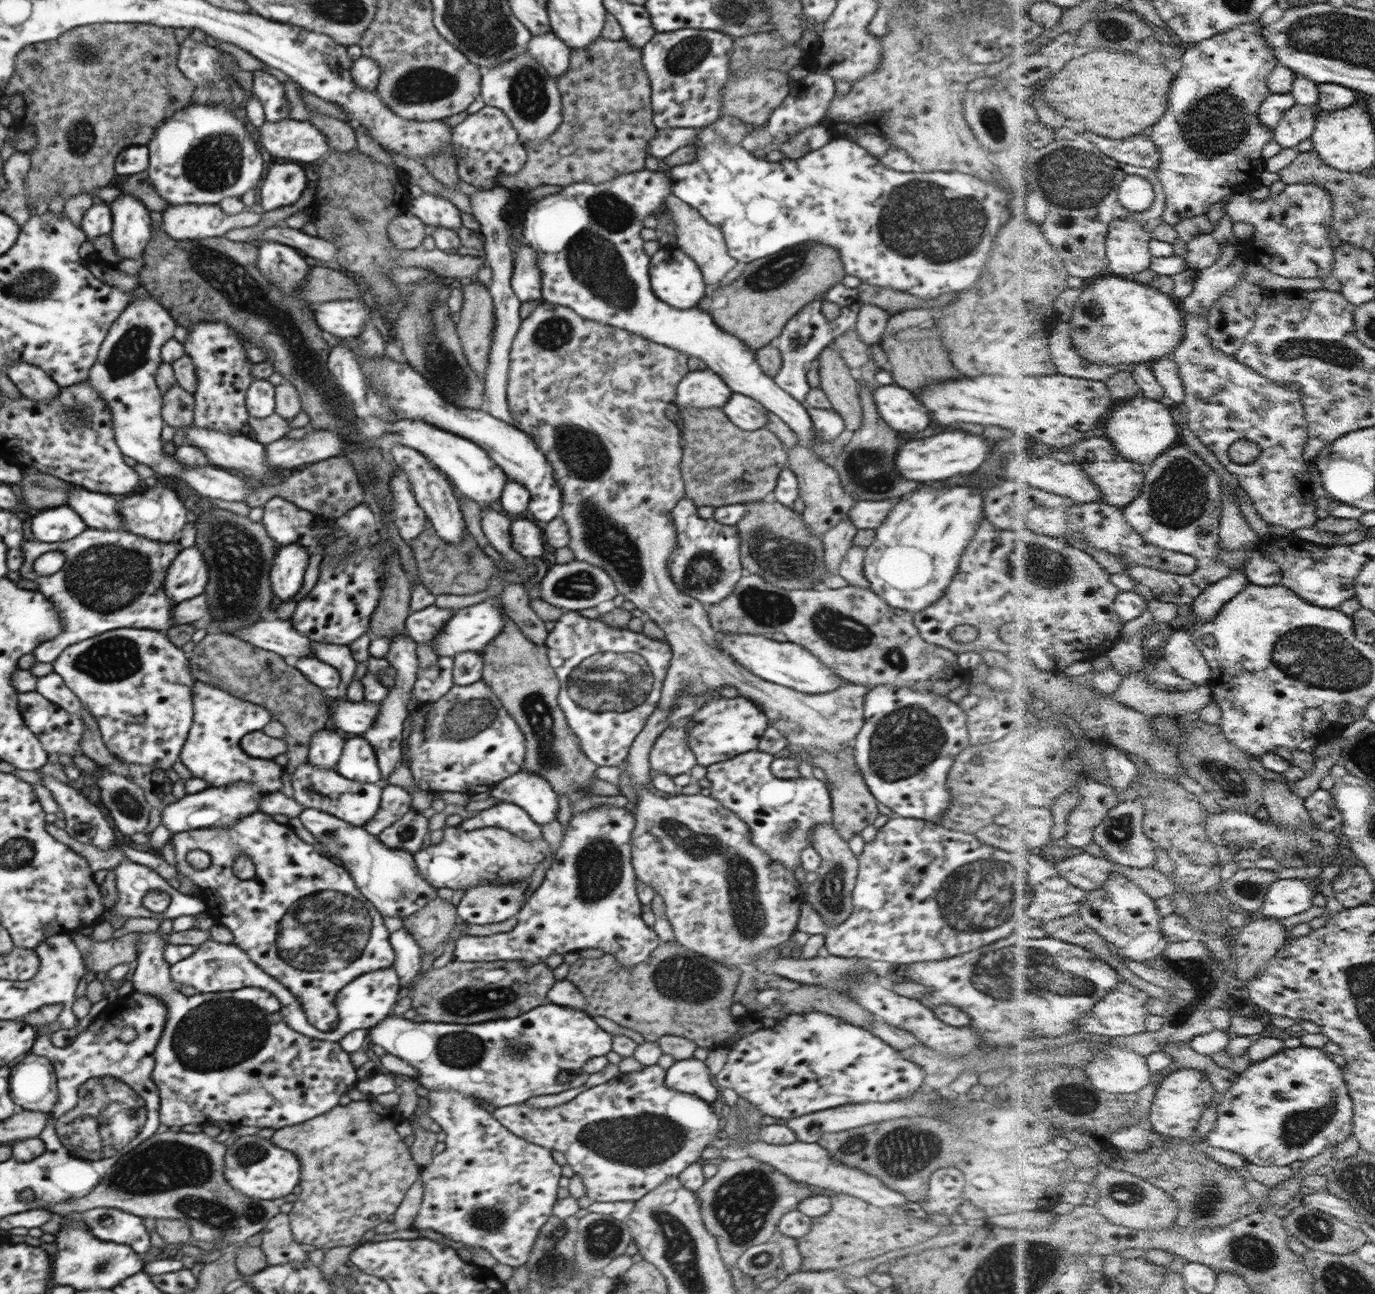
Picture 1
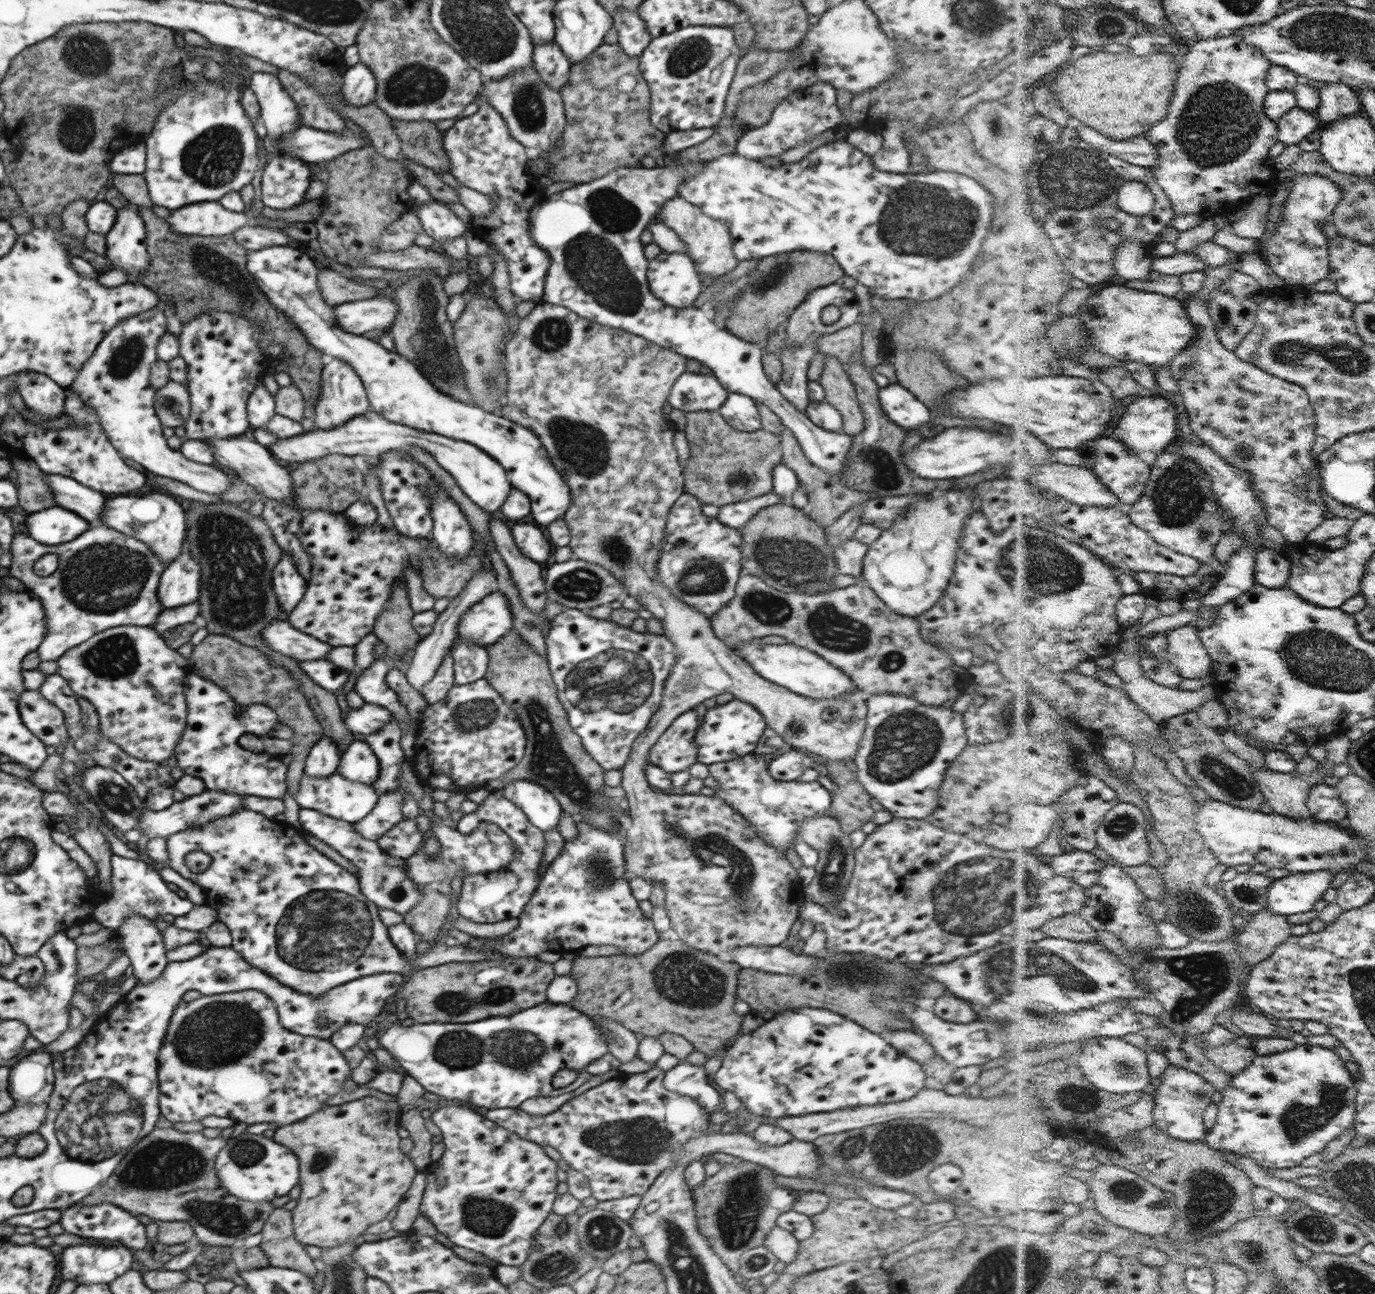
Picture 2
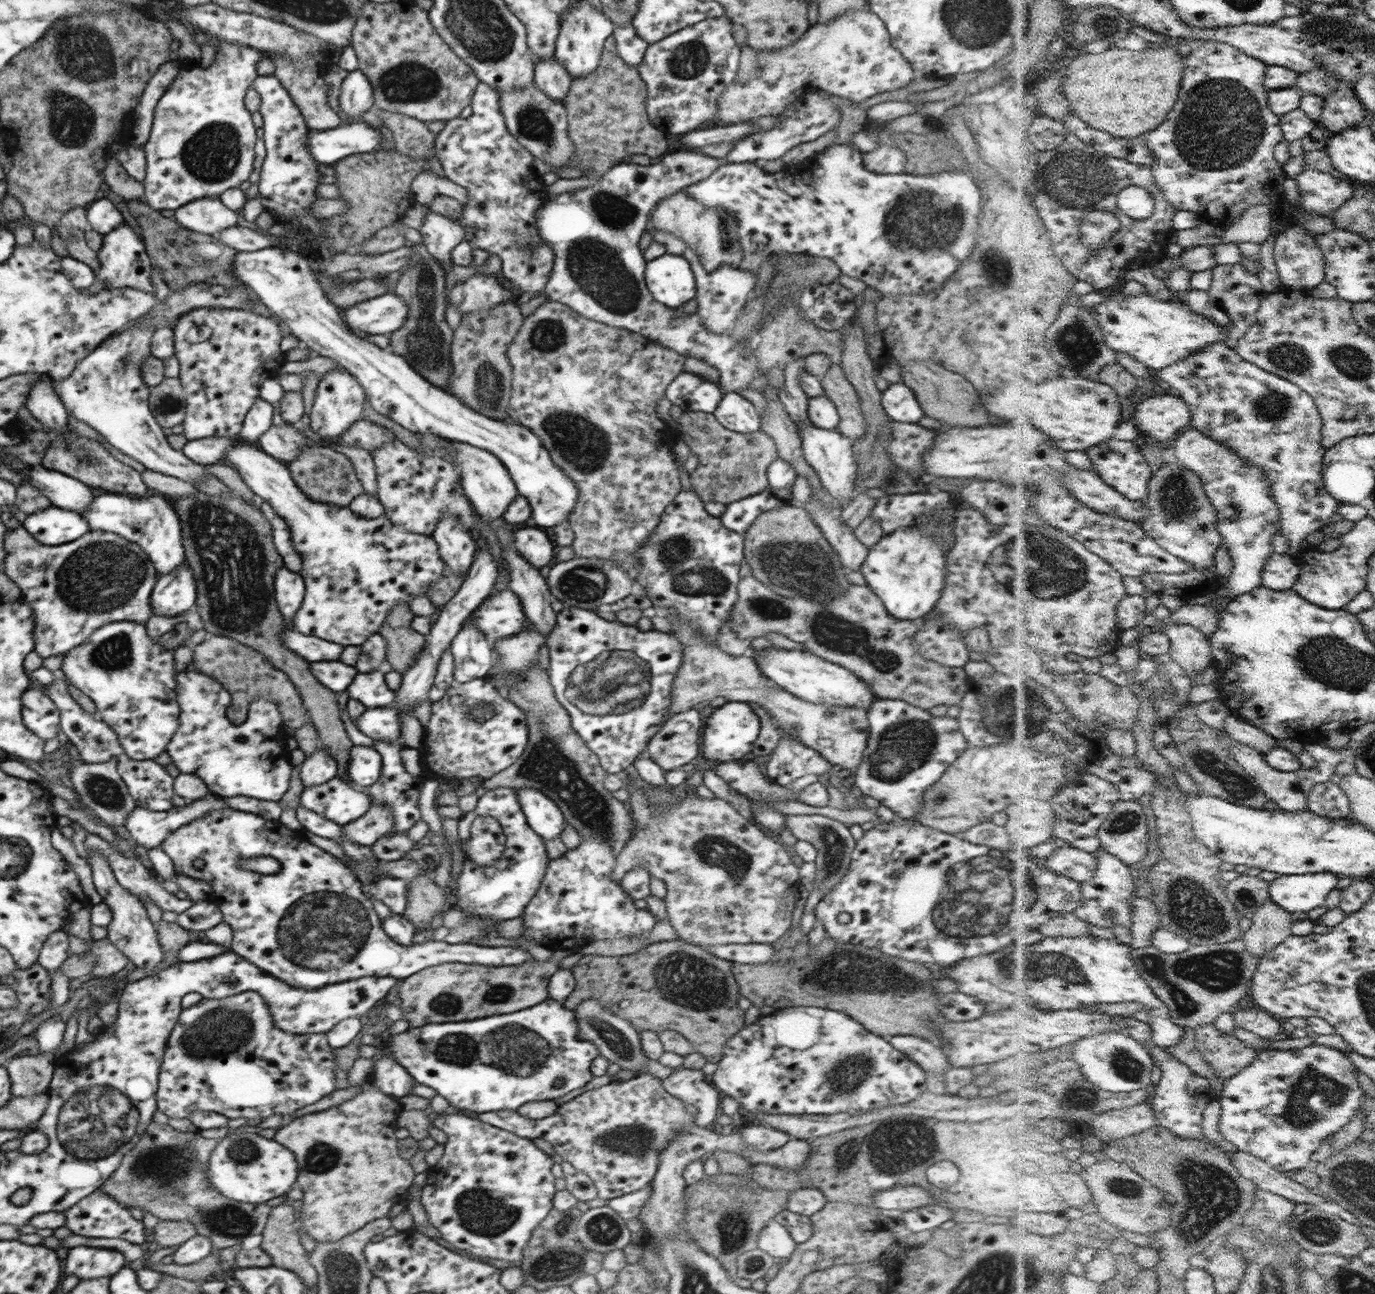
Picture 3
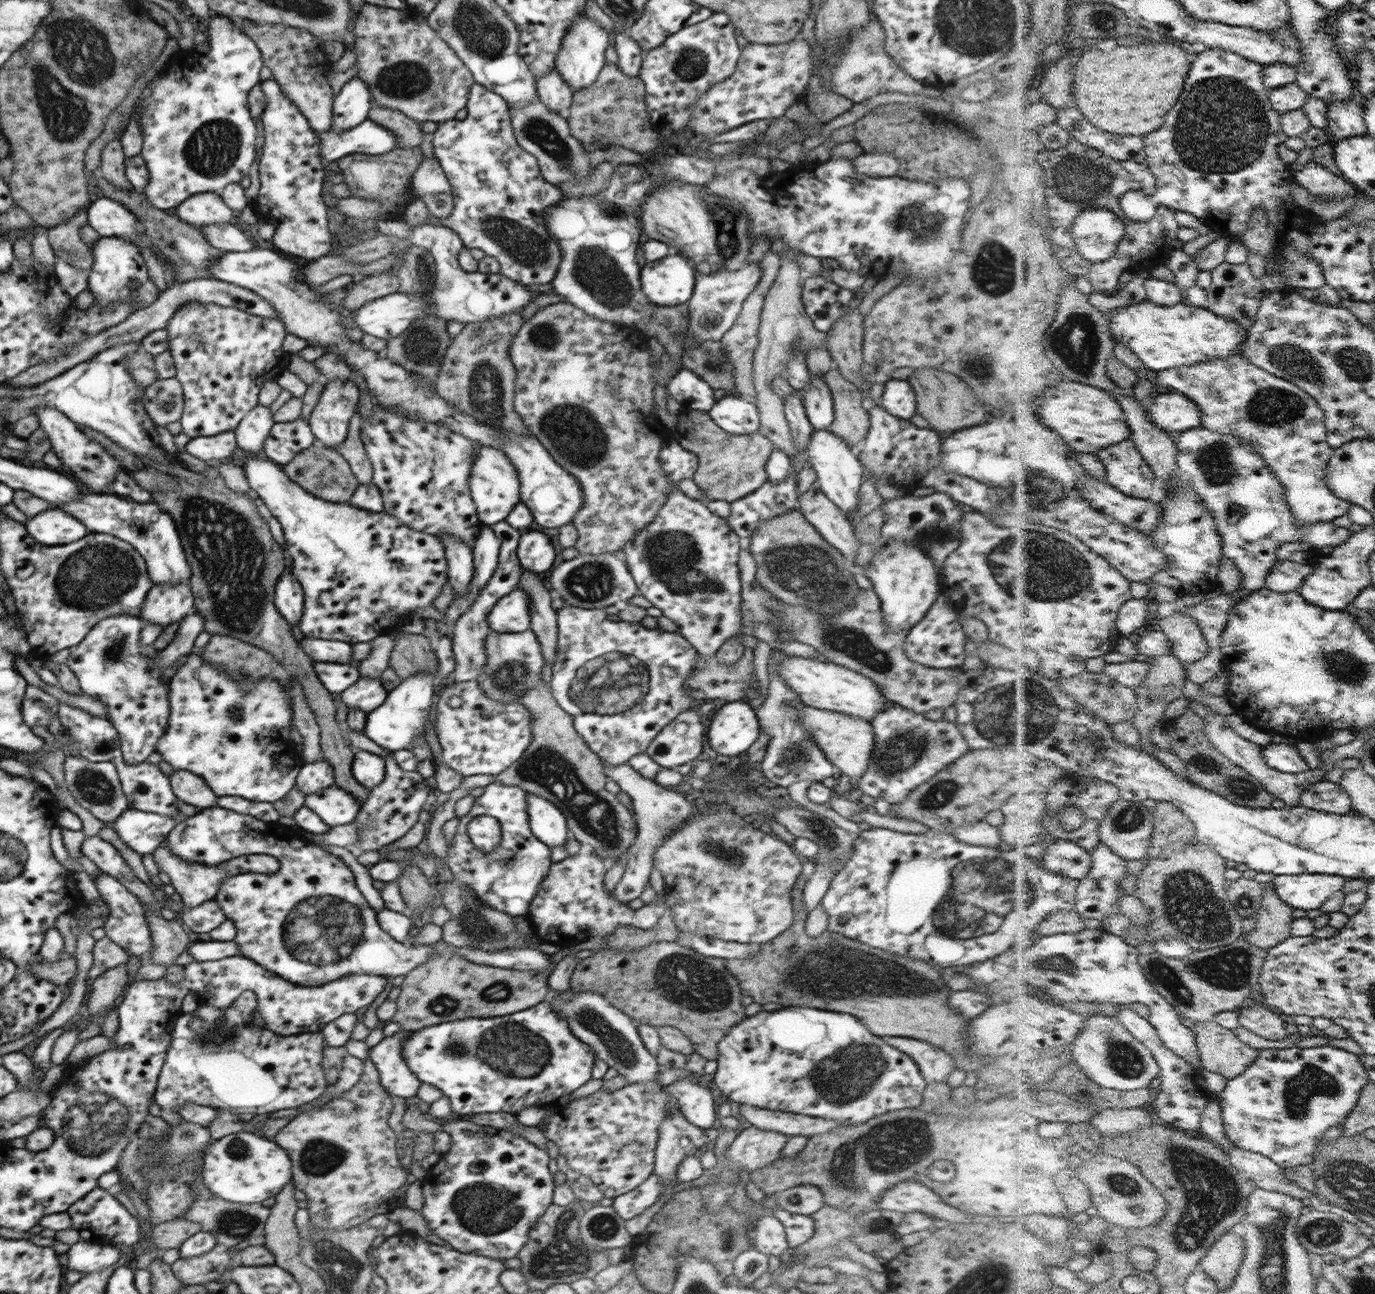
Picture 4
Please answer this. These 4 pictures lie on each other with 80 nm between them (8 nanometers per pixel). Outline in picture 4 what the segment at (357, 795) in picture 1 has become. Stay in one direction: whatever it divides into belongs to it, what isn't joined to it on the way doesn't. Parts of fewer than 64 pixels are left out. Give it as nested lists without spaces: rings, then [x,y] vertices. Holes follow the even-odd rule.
[[[336,784],[305,795],[305,805],[332,827],[350,824],[361,809],[359,802],[349,792]]]

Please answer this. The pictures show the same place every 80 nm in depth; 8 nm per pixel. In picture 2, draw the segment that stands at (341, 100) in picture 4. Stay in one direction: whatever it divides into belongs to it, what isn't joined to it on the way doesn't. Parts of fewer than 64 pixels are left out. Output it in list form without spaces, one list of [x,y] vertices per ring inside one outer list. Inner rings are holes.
[[[359,62],[350,67],[343,76],[341,92],[348,106],[364,106],[375,100],[376,79],[365,64]]]

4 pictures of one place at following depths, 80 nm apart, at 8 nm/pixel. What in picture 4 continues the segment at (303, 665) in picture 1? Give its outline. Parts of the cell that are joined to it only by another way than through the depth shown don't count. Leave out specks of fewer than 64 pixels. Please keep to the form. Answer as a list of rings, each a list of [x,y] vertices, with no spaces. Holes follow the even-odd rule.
[[[315,662],[313,670],[324,688],[335,696],[360,679],[356,666],[345,663]]]

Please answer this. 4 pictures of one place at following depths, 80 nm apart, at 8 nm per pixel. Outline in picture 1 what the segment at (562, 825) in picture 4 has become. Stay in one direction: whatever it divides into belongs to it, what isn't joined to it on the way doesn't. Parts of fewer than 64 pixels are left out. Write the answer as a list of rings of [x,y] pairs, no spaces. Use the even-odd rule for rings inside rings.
[[[524,768],[498,782],[490,792],[494,798],[517,804],[540,825],[552,822],[559,810],[558,795],[548,785],[548,781],[534,773],[524,771]]]

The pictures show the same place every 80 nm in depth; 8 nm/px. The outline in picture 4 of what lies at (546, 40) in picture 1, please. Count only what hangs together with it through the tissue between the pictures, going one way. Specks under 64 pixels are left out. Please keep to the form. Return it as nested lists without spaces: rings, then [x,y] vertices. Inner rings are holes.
[[[555,69],[536,79],[537,96],[541,103],[552,112],[564,118],[569,117],[573,101],[573,90]]]

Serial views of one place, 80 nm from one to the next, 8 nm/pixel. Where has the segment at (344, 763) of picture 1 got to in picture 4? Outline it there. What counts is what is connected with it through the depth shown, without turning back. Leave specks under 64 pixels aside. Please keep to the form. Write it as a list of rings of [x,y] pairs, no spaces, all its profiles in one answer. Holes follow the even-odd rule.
[[[359,750],[355,752],[351,772],[358,784],[370,790],[384,780],[385,760],[375,753]]]

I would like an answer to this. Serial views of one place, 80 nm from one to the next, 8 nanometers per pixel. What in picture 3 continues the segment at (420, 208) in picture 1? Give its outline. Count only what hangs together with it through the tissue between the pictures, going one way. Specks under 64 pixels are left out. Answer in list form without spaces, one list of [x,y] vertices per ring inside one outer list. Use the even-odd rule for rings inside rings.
[[[429,210],[419,231],[422,235],[420,247],[441,265],[447,275],[454,266],[451,250],[465,240],[464,229],[457,220]]]

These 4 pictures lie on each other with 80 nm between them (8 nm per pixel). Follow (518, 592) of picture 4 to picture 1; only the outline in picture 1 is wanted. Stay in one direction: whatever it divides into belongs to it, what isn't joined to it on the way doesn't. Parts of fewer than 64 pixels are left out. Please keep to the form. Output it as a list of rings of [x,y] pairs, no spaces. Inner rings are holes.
[[[490,597],[484,601],[456,610],[456,614],[446,623],[445,628],[440,629],[434,638],[434,652],[439,657],[448,656],[454,658],[466,652],[481,652],[487,645],[502,633],[505,625],[499,597]]]

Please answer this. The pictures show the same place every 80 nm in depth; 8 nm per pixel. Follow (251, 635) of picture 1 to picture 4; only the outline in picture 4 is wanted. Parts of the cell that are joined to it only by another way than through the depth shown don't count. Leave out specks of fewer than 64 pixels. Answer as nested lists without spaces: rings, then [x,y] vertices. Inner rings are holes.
[[[297,634],[296,642],[314,662],[334,662],[350,665],[352,645],[341,641],[305,638]]]

